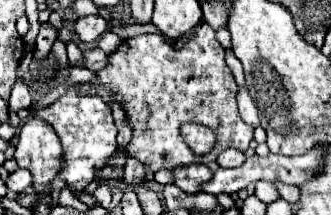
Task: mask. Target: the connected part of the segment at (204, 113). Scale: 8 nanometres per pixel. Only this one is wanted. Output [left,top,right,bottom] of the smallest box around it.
[96,22,254,174]

